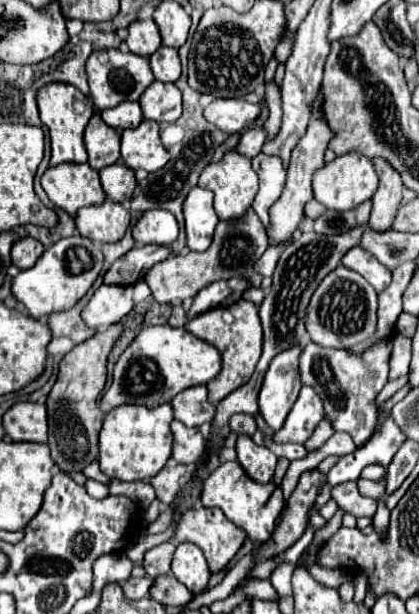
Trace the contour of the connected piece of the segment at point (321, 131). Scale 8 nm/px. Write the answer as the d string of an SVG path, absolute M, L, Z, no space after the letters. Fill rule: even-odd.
M323 90L317 92L315 100L311 102L311 120L307 126L307 132L299 138L295 150L291 152L291 164L287 170L287 180L283 186L281 196L277 198L277 202L269 208L269 218L271 218L271 226L267 230L269 238L273 244L283 244L287 238L291 238L297 230L299 230L299 222L303 216L303 208L305 204L313 198L313 190L311 190L311 176L317 170L317 166L323 164L323 152L329 144L329 140L333 138L333 130L329 128L329 124L323 118Z

